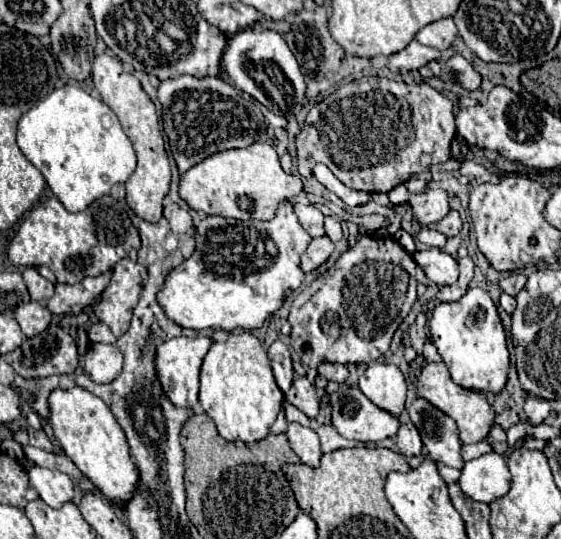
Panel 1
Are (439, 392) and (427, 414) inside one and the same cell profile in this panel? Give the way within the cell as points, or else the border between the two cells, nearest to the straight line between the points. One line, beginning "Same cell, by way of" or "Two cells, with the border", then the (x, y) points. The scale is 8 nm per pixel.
Two cells, with the border (418, 396), (431, 402), (438, 410), (447, 414), (456, 422), (461, 443)

